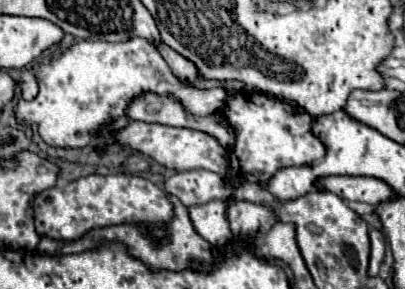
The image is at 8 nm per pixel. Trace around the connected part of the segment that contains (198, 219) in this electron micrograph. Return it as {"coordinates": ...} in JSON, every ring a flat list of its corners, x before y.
{"coordinates":[[214,200,210,204,194,206,190,208,190,220,196,232,212,246,226,244,228,240,232,240,232,232,226,220,226,202]]}

